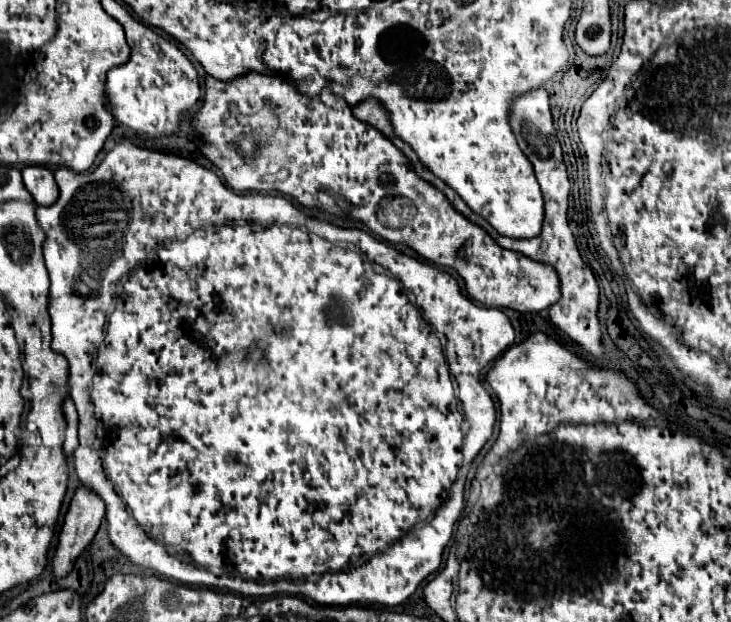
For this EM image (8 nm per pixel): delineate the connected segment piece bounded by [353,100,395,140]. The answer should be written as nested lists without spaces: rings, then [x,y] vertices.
[[[365,100],[365,104],[359,104],[357,108],[353,108],[353,116],[371,124],[379,132],[383,132],[385,138],[389,138],[389,140],[395,138],[393,130],[389,128],[389,120],[385,120],[385,112],[381,112],[381,108],[377,108],[377,104],[373,104],[373,100]]]

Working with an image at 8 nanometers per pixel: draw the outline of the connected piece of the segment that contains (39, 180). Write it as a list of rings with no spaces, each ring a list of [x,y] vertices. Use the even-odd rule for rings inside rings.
[[[29,166],[29,168],[23,168],[21,172],[23,172],[25,188],[31,192],[37,206],[51,206],[57,200],[59,188],[49,168]]]

